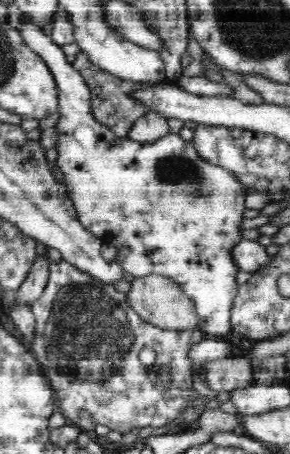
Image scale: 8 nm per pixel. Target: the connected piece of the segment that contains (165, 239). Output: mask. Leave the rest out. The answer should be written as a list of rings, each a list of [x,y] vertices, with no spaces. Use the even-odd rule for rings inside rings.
[[[26,21],[20,27],[20,35],[24,34],[26,37],[26,43],[28,47],[34,49],[46,64],[51,69],[56,86],[58,89],[60,116],[58,122],[54,125],[56,131],[58,131],[58,142],[55,144],[57,149],[58,159],[57,165],[67,176],[67,190],[69,198],[77,208],[78,220],[81,224],[92,234],[98,236],[103,244],[110,245],[117,249],[115,261],[122,265],[122,268],[128,274],[131,274],[134,278],[148,276],[149,274],[164,275],[172,280],[176,281],[176,284],[180,285],[183,293],[189,297],[194,307],[196,307],[196,313],[199,321],[199,328],[212,337],[228,337],[232,332],[231,325],[231,310],[235,306],[235,296],[238,292],[239,282],[243,279],[240,274],[240,268],[236,265],[234,259],[232,259],[232,251],[242,241],[242,228],[240,228],[240,218],[246,210],[246,188],[242,183],[233,176],[232,172],[216,166],[215,164],[209,164],[207,160],[203,160],[200,157],[198,151],[196,151],[193,141],[185,141],[179,135],[179,133],[168,133],[166,136],[160,137],[158,140],[153,140],[149,143],[139,143],[135,140],[126,137],[117,137],[107,126],[100,124],[91,113],[91,92],[84,80],[84,77],[74,68],[73,63],[68,62],[66,54],[62,51],[62,47],[57,46],[53,42],[52,37],[47,36],[44,33],[42,27],[33,25],[30,21]]]

